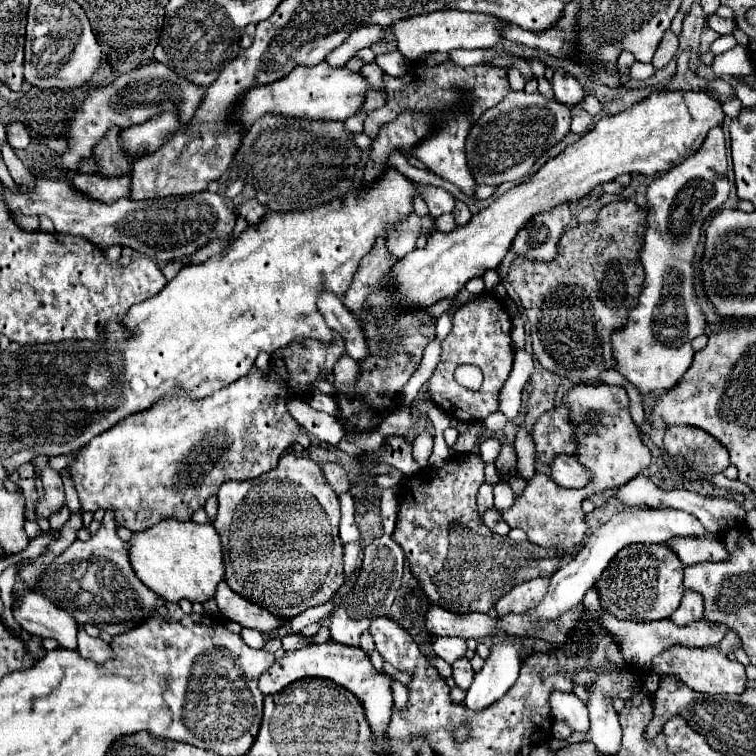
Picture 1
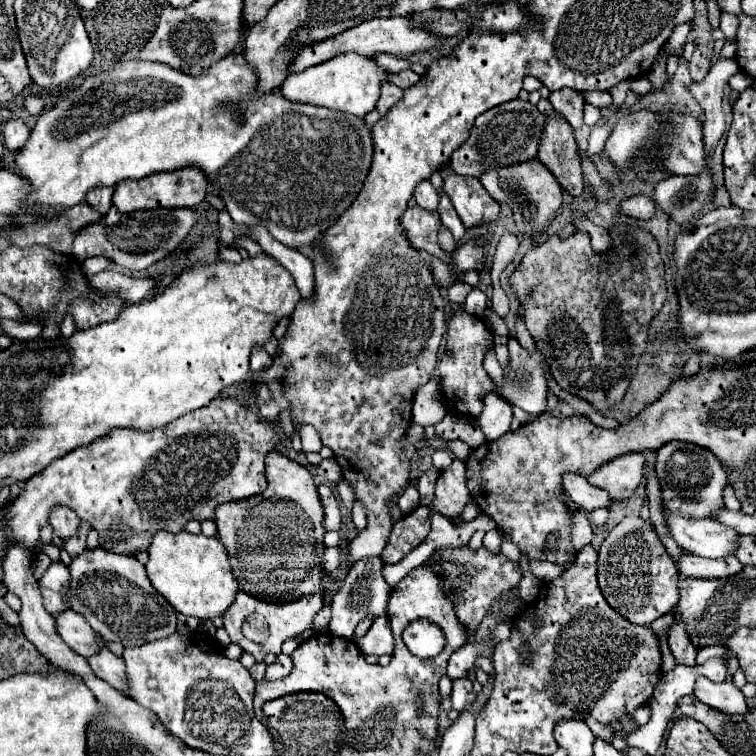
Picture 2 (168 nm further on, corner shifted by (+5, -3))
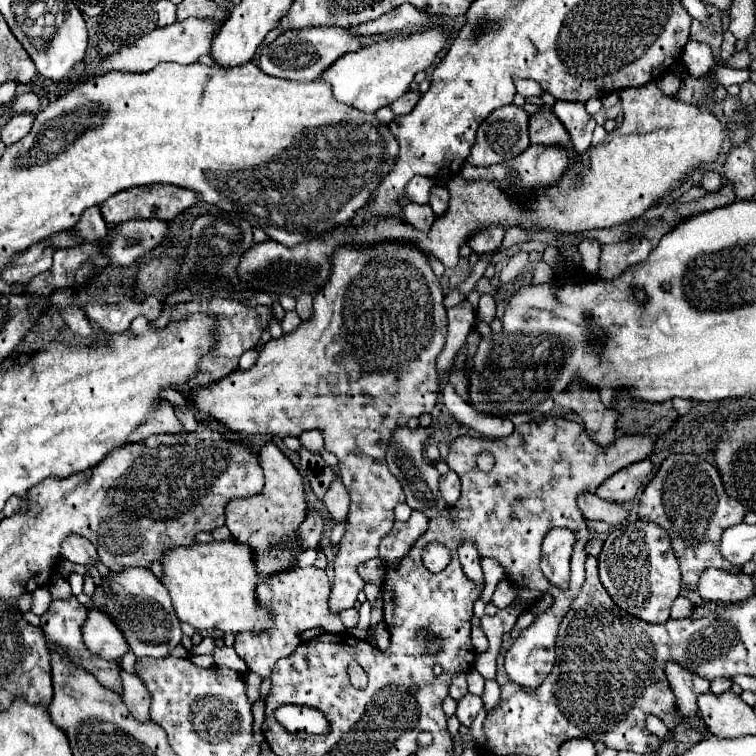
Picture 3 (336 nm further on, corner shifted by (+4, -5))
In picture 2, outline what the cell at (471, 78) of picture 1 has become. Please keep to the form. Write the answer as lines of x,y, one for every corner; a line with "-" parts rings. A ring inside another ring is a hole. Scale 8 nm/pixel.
452,166
440,168
440,174
444,180
442,190
450,196
464,226
474,226
480,222
496,220
500,206
496,200
490,198
490,194
484,190
478,178
460,176
454,172

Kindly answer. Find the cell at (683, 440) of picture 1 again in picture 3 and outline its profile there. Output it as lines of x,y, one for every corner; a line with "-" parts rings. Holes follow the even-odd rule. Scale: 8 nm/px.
671,454
639,500
639,520
655,522
671,536
675,556
681,564
683,590
697,590
699,576
707,568
719,568
729,574
741,572
739,566
733,566
721,556
719,540
727,528
743,522
743,516
743,504
725,496
717,468
691,454

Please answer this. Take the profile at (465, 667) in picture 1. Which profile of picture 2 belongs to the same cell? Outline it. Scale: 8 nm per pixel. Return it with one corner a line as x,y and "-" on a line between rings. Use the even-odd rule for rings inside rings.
468,676
456,678
452,682
452,708
460,712
472,698
476,698
476,692
472,690
472,680

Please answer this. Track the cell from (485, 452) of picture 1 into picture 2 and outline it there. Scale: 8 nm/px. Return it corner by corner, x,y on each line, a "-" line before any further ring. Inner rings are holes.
492,392
484,398
484,410
478,418
478,424
486,436
488,442
496,442
500,436
504,436
510,430
512,422
512,408
510,404
500,398
500,394

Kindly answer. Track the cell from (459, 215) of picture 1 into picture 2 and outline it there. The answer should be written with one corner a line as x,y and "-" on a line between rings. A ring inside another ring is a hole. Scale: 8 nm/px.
442,194
442,196
440,196
438,214
440,214
442,224
452,232
454,240
456,240
456,242
460,242
460,240
462,240
462,236
464,236
464,232
466,232
466,228
464,228
464,224
462,224
462,220
460,220
460,216
456,214
456,210
454,210
454,206
452,206
452,202
450,202
450,198
448,198
446,194

